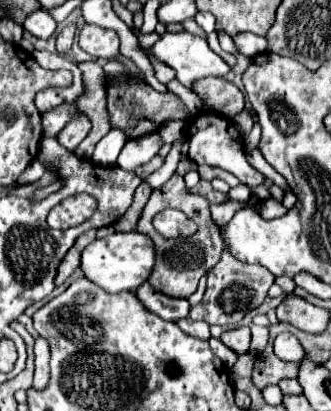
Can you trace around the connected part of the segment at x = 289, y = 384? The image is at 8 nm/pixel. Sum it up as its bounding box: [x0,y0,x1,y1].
[279,379,303,395]

